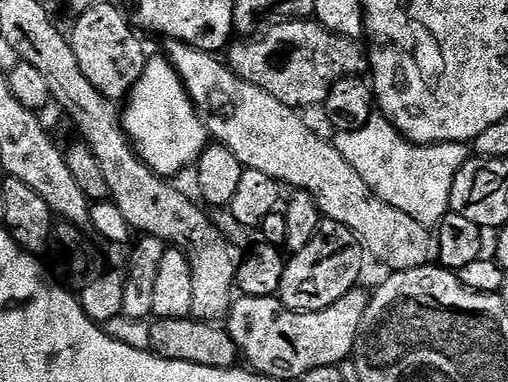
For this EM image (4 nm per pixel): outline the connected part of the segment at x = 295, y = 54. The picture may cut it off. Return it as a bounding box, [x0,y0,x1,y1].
[225,19,368,111]

